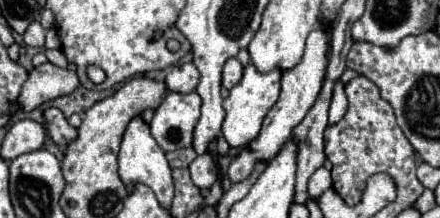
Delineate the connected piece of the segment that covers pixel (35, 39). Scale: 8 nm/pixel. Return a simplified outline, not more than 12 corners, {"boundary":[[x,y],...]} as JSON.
{"boundary":[[31,22],[23,34],[27,46],[43,48],[45,28]]}

